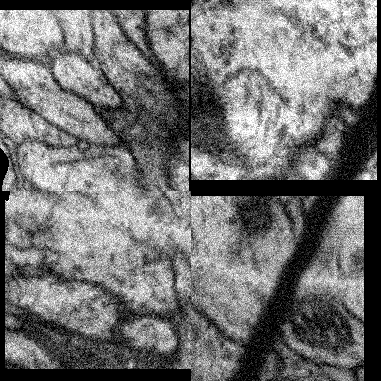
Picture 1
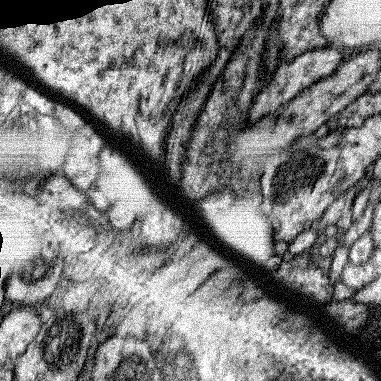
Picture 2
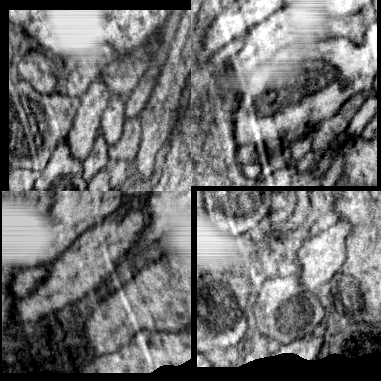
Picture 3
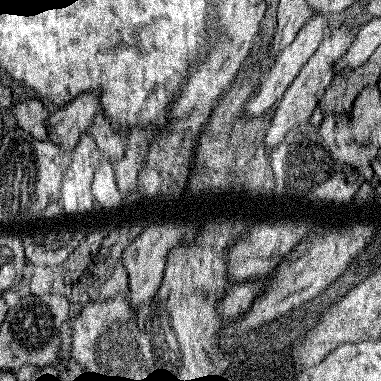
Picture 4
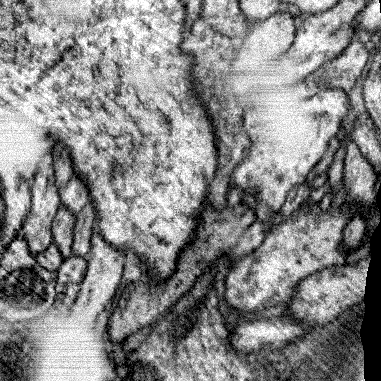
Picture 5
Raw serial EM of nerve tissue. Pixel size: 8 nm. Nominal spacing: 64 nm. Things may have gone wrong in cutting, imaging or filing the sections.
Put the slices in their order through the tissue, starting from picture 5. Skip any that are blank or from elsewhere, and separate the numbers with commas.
5, 1, 2, 4, 3

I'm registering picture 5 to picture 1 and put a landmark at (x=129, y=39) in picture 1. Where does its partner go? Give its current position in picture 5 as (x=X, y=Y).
(x=199, y=16)

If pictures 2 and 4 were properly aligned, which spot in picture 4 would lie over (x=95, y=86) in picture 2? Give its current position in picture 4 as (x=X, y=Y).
(x=99, y=63)

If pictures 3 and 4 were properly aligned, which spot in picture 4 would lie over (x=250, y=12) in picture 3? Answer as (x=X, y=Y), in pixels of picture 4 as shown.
(x=270, y=92)

